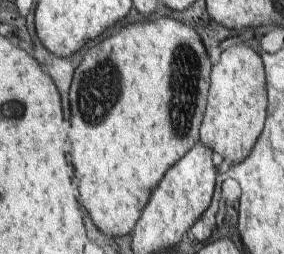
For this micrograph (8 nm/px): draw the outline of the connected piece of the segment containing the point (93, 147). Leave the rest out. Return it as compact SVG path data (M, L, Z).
M147 17L145 23L129 25L116 31L116 35L110 35L108 39L98 43L92 49L88 49L84 61L76 67L74 71L74 81L70 87L70 105L72 105L72 117L70 117L70 127L72 127L72 141L76 143L74 147L74 159L72 165L76 167L76 187L80 187L80 173L82 173L82 187L80 187L80 203L84 203L84 209L92 217L94 225L108 237L122 237L135 230L134 225L142 218L143 210L151 200L154 190L162 182L169 170L192 147L198 143L198 127L203 123L203 117L206 115L208 98L210 98L211 76L210 59L208 53L198 37L198 33L192 27L186 27L184 23L170 18Z

